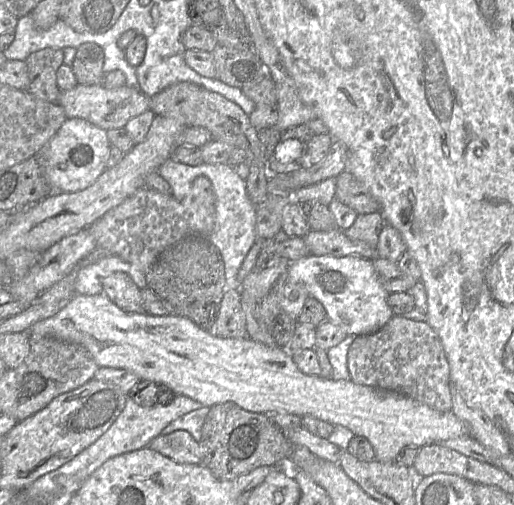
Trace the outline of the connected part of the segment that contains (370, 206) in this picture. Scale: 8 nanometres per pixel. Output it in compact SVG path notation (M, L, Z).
M347 170L336 177L335 197L358 214L373 213L380 209L366 186Z

